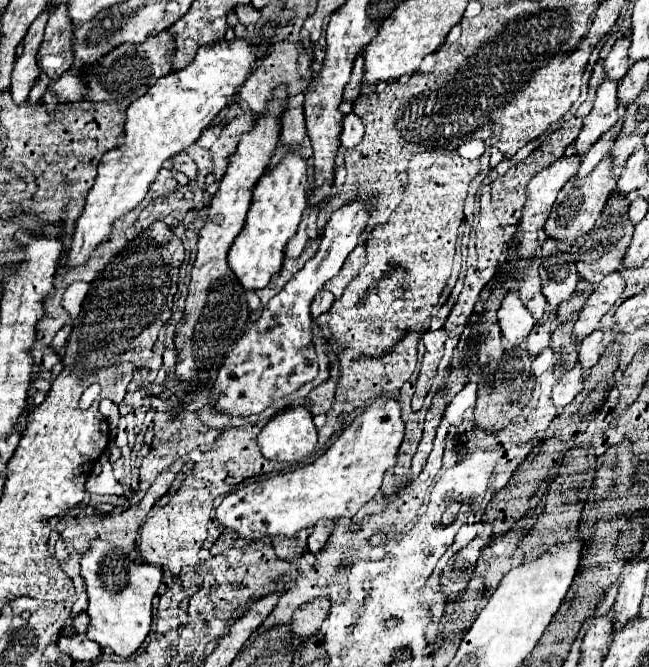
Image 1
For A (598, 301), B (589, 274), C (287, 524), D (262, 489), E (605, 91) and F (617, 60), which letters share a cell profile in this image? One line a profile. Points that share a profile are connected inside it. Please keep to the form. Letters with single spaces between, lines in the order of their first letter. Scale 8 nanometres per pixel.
A
B
C D
E
F

